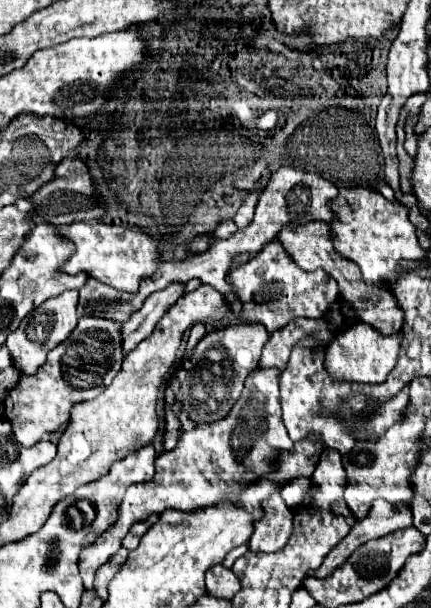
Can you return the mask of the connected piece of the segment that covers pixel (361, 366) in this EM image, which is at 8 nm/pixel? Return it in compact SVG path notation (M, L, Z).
M358 321L346 331L338 333L336 339L330 343L330 347L326 349L326 361L324 361L326 371L332 379L342 379L350 383L364 383L364 385L384 383L398 361L398 349L394 347L394 341L402 341L402 339L404 339L402 333L384 337L368 323Z

